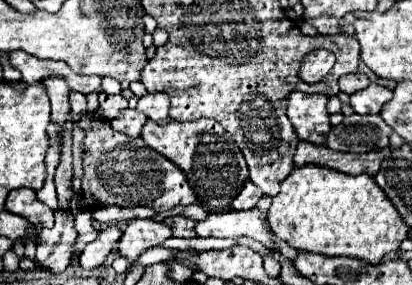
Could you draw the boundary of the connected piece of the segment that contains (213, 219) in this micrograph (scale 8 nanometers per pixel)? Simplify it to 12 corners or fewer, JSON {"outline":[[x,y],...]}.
{"outline":[[268,197],[250,211],[210,213],[198,221],[200,237],[242,235],[276,251],[268,227]]}

